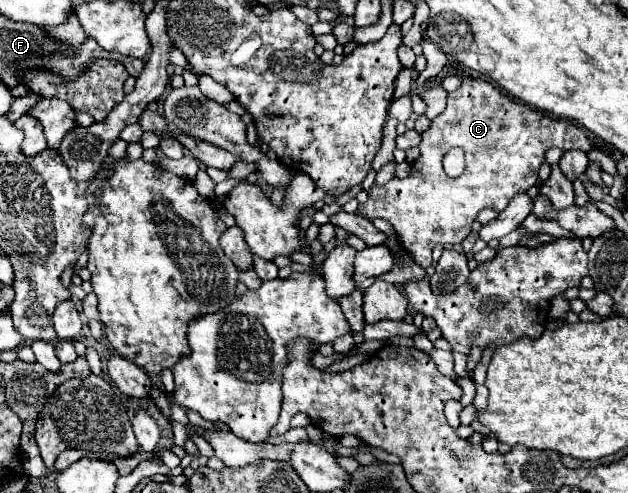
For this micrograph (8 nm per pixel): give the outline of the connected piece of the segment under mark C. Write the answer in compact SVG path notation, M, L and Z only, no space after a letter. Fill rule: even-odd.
M466 75L460 79L462 85L448 93L446 109L422 133L418 145L420 157L412 163L412 173L406 179L393 177L382 187L372 187L368 191L368 203L358 207L358 213L368 219L382 217L392 223L404 249L424 269L432 263L432 247L436 243L456 245L470 235L478 211L494 209L500 213L516 193L530 189L552 147L560 147L562 151L580 149L586 153L594 149L584 131L570 121L548 117L504 95L482 77ZM452 147L464 149L466 167L470 167L470 171L464 171L456 179L442 171L442 157Z

